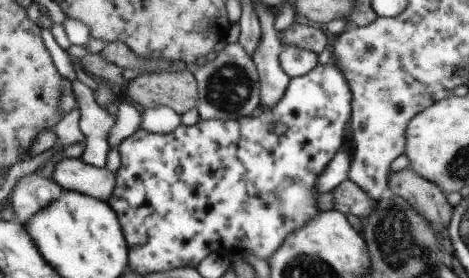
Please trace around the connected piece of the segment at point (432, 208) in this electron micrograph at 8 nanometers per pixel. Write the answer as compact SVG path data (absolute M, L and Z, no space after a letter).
M405 167L399 171L390 172L387 188L393 195L409 202L423 218L427 218L427 222L431 224L434 231L439 233L444 230L444 235L447 235L445 228L451 218L452 207L433 182L425 180L421 175L415 174L411 168Z

